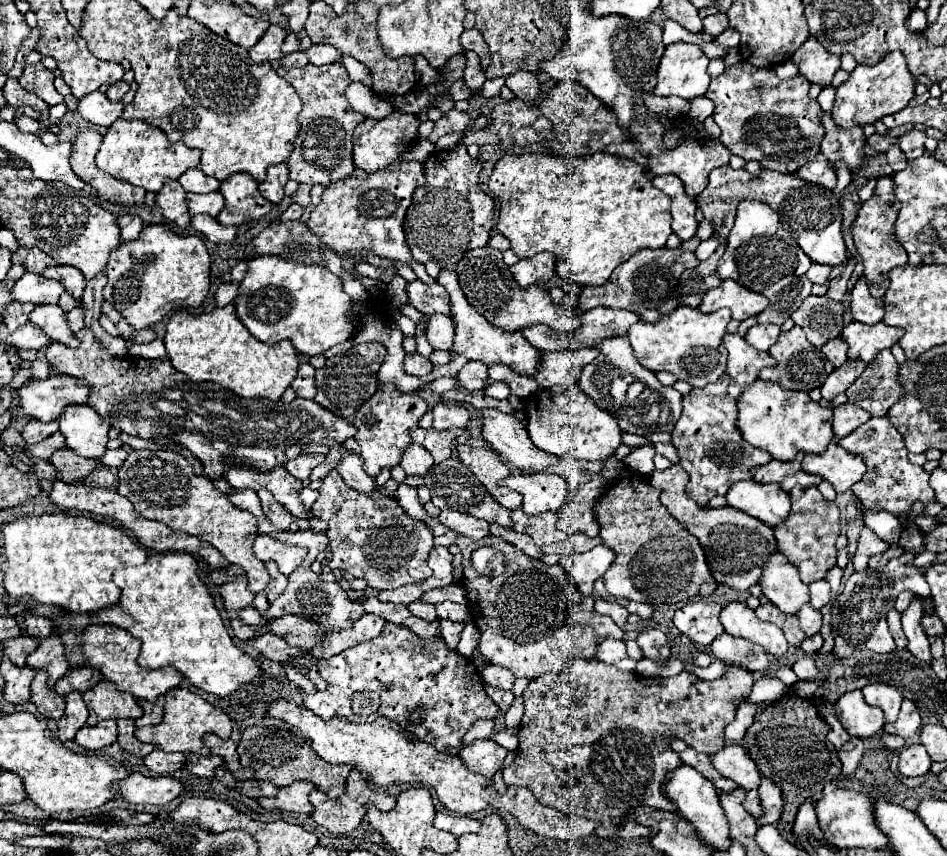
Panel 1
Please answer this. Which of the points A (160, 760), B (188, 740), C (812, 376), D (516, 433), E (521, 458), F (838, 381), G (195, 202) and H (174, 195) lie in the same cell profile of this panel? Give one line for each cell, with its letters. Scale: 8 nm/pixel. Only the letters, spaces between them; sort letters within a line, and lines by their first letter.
A
B
C
D E
F
G
H

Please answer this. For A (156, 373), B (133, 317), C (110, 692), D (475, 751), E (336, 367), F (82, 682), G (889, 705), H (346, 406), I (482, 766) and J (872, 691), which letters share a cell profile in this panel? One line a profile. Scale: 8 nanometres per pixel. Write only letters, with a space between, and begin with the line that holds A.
A
B
C
D I
E H
F
G J

